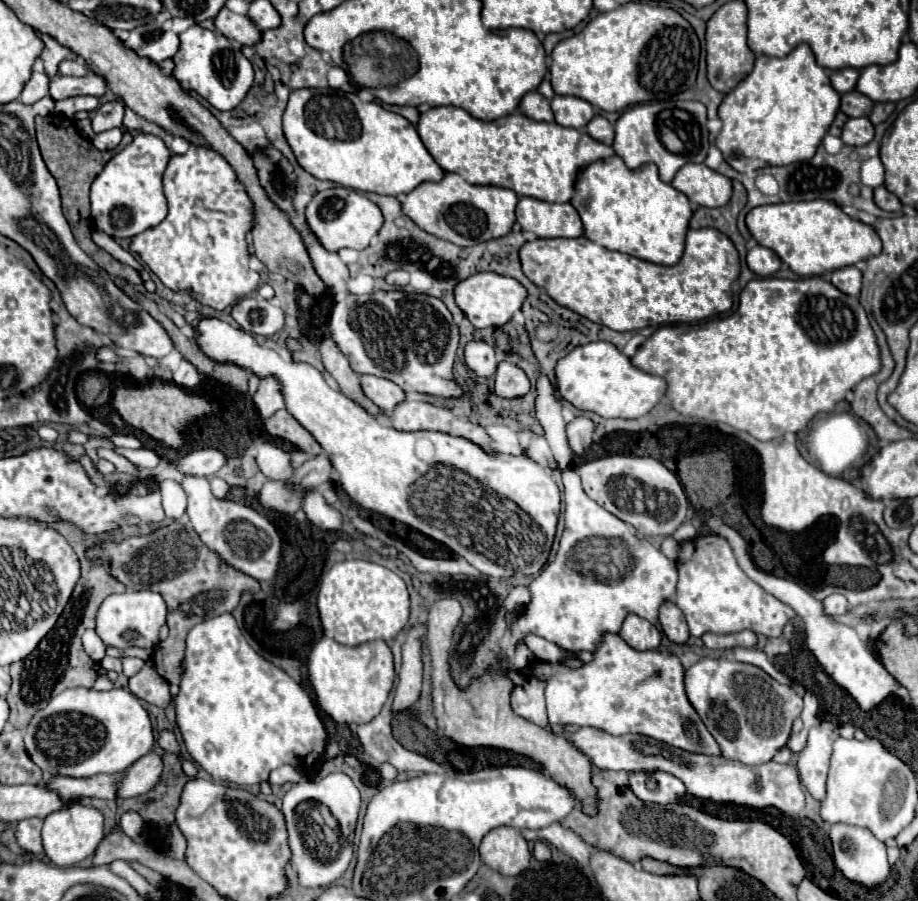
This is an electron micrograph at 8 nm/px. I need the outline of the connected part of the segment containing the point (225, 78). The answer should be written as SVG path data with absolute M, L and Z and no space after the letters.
M199 24L191 26L181 34L181 46L173 62L173 76L177 78L177 82L181 82L185 90L199 92L217 110L237 108L253 84L253 66L241 54L241 46L233 44L219 32L201 28Z

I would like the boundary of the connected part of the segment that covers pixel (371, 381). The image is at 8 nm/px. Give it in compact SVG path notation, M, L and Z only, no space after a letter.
M361 374L361 388L369 400L373 400L383 412L391 412L397 402L405 400L405 392L391 380L371 376L371 374Z

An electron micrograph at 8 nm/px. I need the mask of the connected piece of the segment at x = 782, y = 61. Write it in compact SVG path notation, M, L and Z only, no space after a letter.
M801 44L785 58L759 56L751 74L719 106L723 128L715 146L737 172L809 160L835 120L839 100L825 68L817 64L809 46Z

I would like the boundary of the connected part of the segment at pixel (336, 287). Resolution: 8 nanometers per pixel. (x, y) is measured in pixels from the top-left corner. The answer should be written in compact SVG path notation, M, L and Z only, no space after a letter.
M303 224L303 228L295 230L303 236L305 248L309 252L309 258L313 262L313 268L317 272L317 276L333 290L333 292L347 292L347 280L349 280L349 270L347 266L341 262L341 258L335 252L329 252L323 248L323 244L319 242L319 238L309 230L307 224Z

